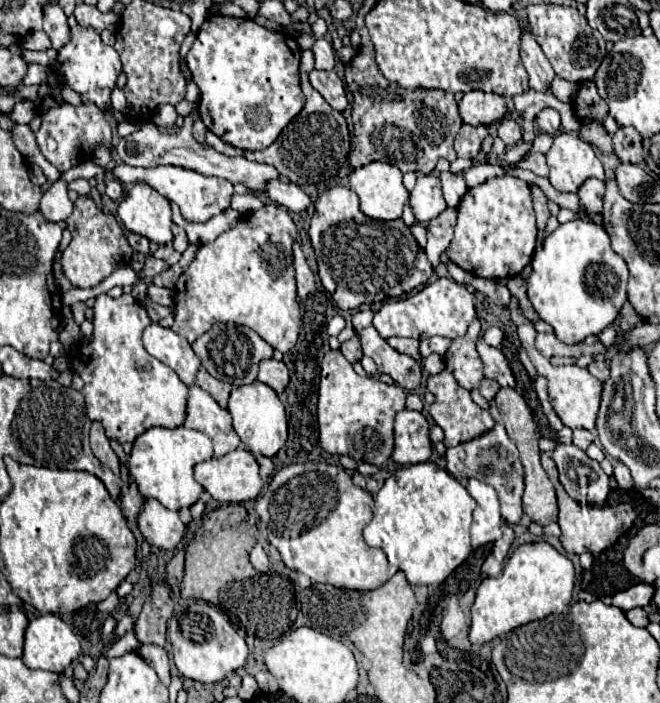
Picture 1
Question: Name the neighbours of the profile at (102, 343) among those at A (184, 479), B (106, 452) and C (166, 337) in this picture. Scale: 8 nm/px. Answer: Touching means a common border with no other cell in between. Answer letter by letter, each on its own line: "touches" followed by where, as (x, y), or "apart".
A: touches (156, 426)
B: touches (103, 428)
C: touches (157, 358)

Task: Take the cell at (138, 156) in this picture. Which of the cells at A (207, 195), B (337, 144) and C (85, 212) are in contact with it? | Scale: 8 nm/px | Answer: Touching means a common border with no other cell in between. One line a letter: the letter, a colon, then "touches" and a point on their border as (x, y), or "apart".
A: touches (180, 167)
B: touches (245, 158)
C: apart

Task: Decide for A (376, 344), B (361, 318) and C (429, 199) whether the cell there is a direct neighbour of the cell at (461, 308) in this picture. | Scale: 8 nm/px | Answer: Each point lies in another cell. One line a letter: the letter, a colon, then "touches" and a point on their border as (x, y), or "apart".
A: touches (378, 332)
B: touches (372, 317)
C: apart

